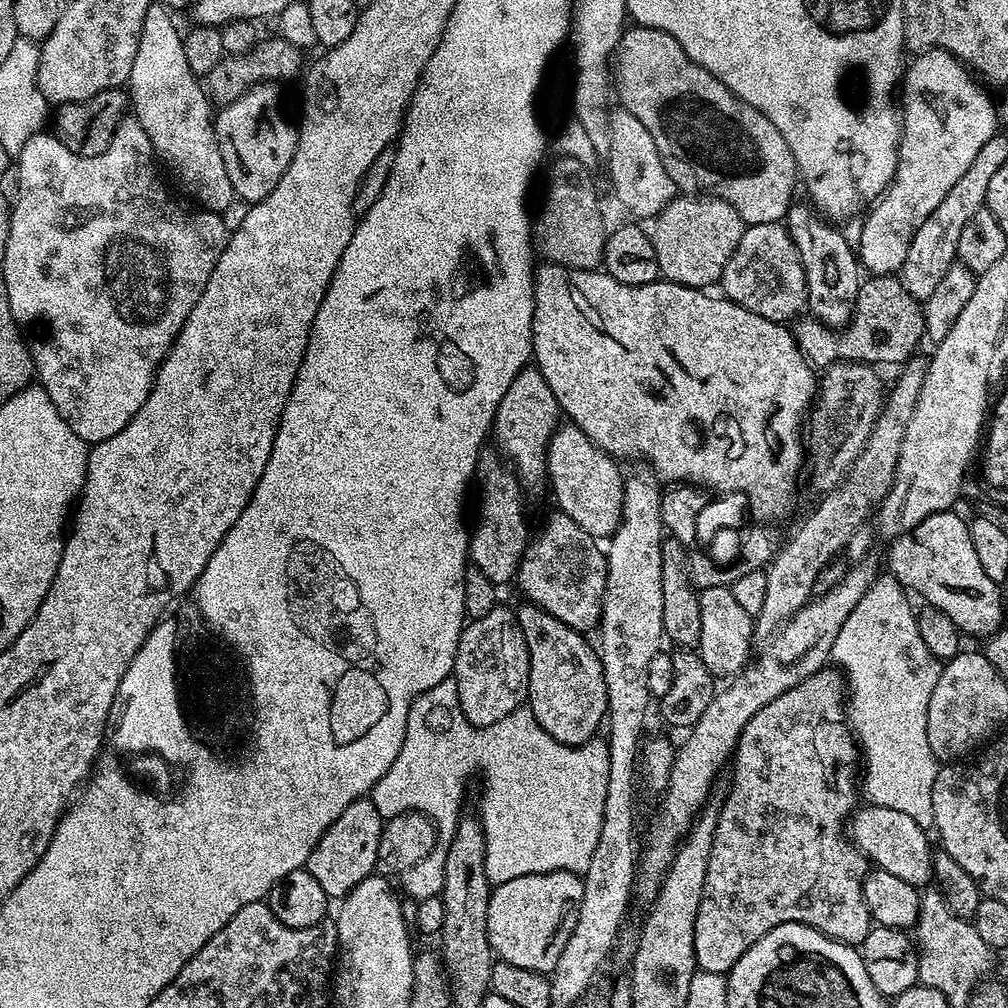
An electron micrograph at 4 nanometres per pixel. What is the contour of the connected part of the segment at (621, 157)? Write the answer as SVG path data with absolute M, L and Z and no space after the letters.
M619 106L613 107L608 113L608 129L610 150L606 163L617 202L632 215L629 217L655 218L671 200L676 199L678 189L662 166L662 158L658 154L658 146L654 146L654 138L650 138L650 130L646 130L646 126L642 126L642 122L638 122L630 110Z

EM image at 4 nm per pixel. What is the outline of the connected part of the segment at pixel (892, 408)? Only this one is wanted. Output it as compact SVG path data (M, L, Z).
M913 358L897 371L901 372L897 374L892 388L890 384L886 403L881 407L880 417L872 427L872 437L866 442L862 454L858 454L851 472L837 488L831 488L819 497L820 505L797 526L796 533L789 540L785 539L781 543L771 564L766 568L766 599L762 610L758 610L754 617L753 637L775 636L795 612L802 610L802 606L813 599L820 571L835 556L839 557L843 553L854 530L879 509L894 482L898 450L902 450L902 438L906 434L910 414L914 414L914 406L918 402L927 369L927 363L923 359L920 361L920 358Z

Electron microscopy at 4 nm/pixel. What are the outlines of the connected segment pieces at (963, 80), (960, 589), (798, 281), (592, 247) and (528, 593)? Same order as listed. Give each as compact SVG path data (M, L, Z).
M939 46L913 55L911 59L912 65L903 69L902 87L898 92L900 147L896 173L884 195L871 205L870 211L863 217L858 259L861 269L874 276L899 273L906 262L906 250L910 250L910 242L914 242L914 234L918 234L918 226L934 214L938 202L950 194L950 186L954 186L954 182L970 170L970 162L974 162L978 150L982 150L982 146L986 146L986 142L990 142L990 138L998 132L997 105L988 101L987 94L980 89L981 81L960 61Z
M956 510L930 514L914 530L904 533L893 539L888 545L887 571L898 581L900 587L909 593L918 595L924 599L923 603L930 608L942 610L954 626L960 628L961 633L979 638L987 638L1002 627L1004 620L1004 604L1000 601L1001 585L996 584L982 571L982 565L978 563L978 554L974 551L974 542L970 542L969 521L963 520Z
M783 223L747 225L742 234L742 242L738 242L738 250L730 254L730 262L726 262L726 270L720 275L718 284L719 287L724 287L722 292L727 299L733 300L738 306L762 318L770 318L770 322L775 324L787 325L795 321L805 311L808 302L804 267L788 229Z
M561 155L548 172L548 185L540 200L540 209L535 209L532 235L537 253L544 255L549 264L561 264L567 268L601 267L604 259L606 227L600 204L596 201L596 186L587 163Z
M552 510L552 513L544 520L540 533L533 535L528 542L528 548L524 551L524 557L520 559L520 568L516 572L515 587L520 587L523 599L529 604L535 604L543 612L554 614L558 622L570 626L581 634L595 629L600 622L600 611L604 605L604 591L606 590L606 574L608 573L608 558L603 547L598 545L597 537L586 534L574 518L570 518L564 512Z

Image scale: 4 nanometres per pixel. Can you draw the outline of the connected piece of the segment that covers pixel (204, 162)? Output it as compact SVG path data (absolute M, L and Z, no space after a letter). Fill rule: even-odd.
M153 2L146 10L138 54L134 54L134 66L126 85L130 108L134 119L140 123L142 130L146 130L153 153L172 167L181 186L197 200L195 203L201 209L224 214L237 195L234 186L230 186L226 162L222 162L214 123L214 105L208 99L203 83L186 62L184 38L181 29L176 29L172 16L173 13L160 2Z

